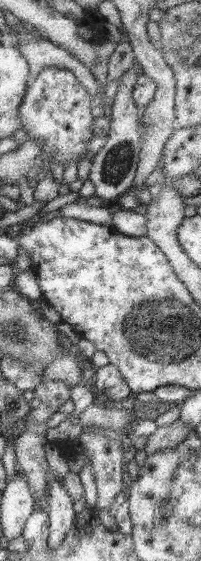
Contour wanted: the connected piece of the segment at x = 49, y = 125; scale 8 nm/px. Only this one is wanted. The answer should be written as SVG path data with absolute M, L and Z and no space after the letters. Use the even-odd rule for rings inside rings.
M52 66L36 75L21 103L20 118L29 139L41 139L41 151L53 155L53 160L64 168L89 153L88 142L94 137L90 94L72 71Z

